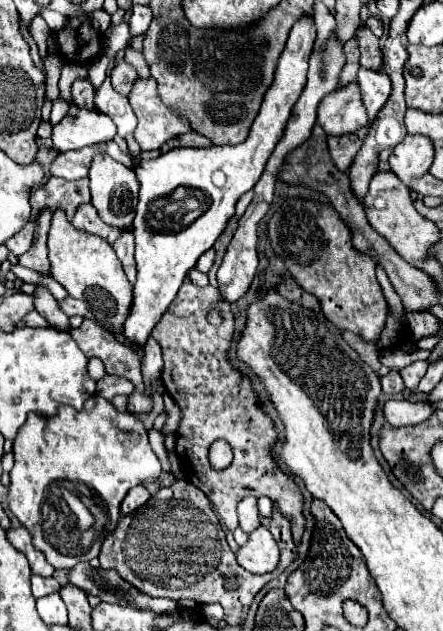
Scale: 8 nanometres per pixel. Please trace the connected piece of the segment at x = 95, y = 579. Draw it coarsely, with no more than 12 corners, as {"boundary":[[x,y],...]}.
{"boundary":[[78,563],[68,581],[104,603],[168,613],[178,601],[154,599],[116,569]]}

